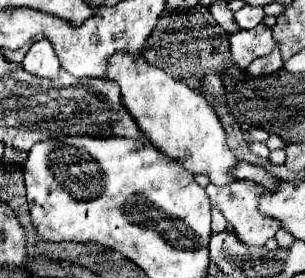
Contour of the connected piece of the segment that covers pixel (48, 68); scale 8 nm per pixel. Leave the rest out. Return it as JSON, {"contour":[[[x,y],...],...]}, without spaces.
{"contour":[[[40,39],[26,53],[22,67],[36,77],[56,79],[58,71],[60,71],[60,61],[52,49],[52,43],[48,39]]]}

